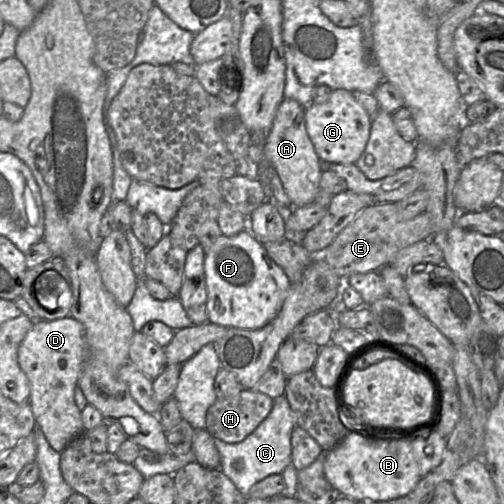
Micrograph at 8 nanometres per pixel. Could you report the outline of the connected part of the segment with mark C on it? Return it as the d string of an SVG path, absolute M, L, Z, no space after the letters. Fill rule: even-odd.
M285 395L276 398L268 416L243 441L226 443L215 438L215 446L220 455L219 469L231 479L239 491L247 498L254 484L270 475L281 474L291 464L291 435L296 426L297 418L291 410ZM238 459L244 461L245 472L239 473L235 470L234 463Z

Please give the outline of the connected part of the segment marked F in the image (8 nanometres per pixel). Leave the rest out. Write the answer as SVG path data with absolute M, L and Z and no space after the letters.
M248 228L232 237L220 236L205 254L204 271L209 322L227 328L262 328L280 311L292 286Z

